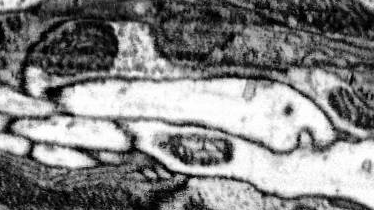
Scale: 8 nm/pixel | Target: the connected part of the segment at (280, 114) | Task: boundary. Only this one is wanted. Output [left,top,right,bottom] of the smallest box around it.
[54,76,344,152]

